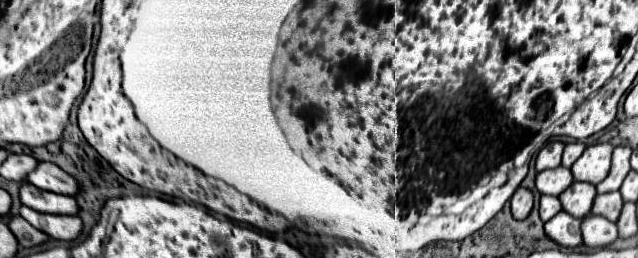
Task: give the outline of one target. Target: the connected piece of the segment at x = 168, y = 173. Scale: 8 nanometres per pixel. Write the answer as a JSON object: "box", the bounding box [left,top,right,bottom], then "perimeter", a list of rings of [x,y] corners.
{"box":[77,22,283,234],"perimeter":[[[107,22],[113,28],[101,28],[99,42],[93,56],[93,78],[91,84],[79,104],[77,110],[77,124],[83,132],[85,140],[99,152],[101,158],[105,158],[123,178],[139,184],[151,193],[167,195],[176,199],[203,204],[205,208],[219,214],[229,216],[231,220],[251,224],[263,232],[277,234],[283,230],[279,224],[279,214],[273,214],[265,210],[261,204],[253,204],[251,198],[237,192],[231,186],[225,186],[225,182],[217,178],[207,178],[197,168],[187,166],[185,162],[177,160],[169,152],[165,152],[147,132],[147,128],[135,118],[131,102],[125,98],[121,90],[121,64],[119,64],[119,44],[125,42],[125,34],[113,34],[115,24]]]}

